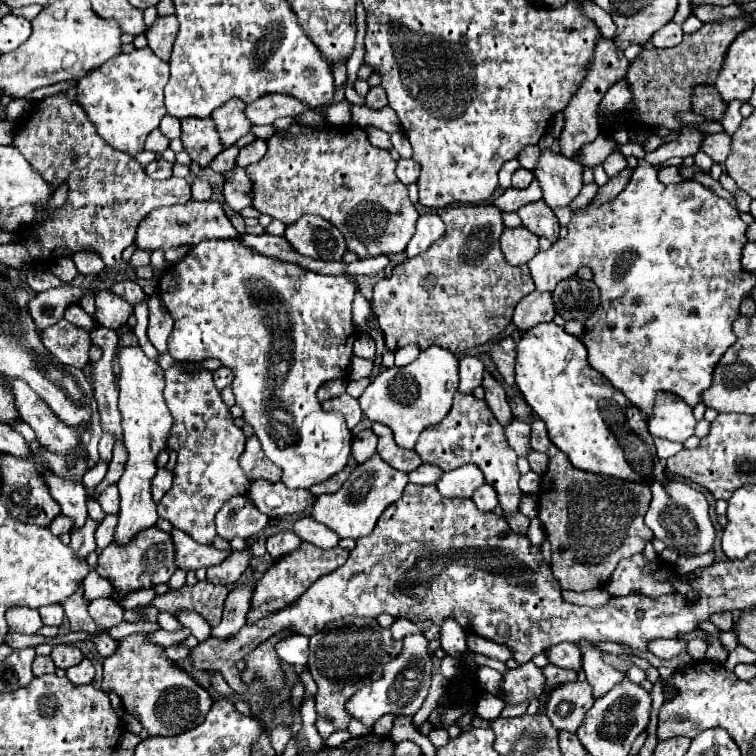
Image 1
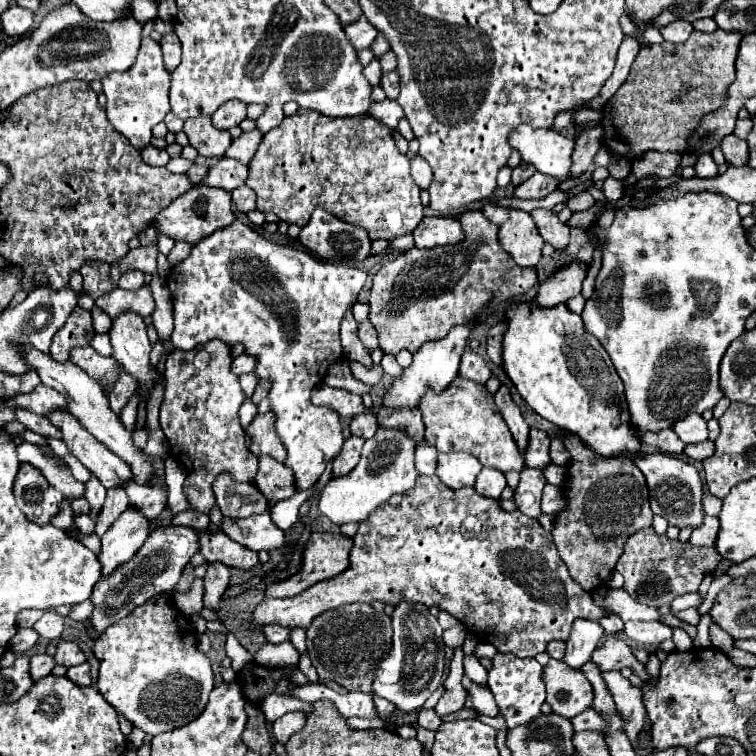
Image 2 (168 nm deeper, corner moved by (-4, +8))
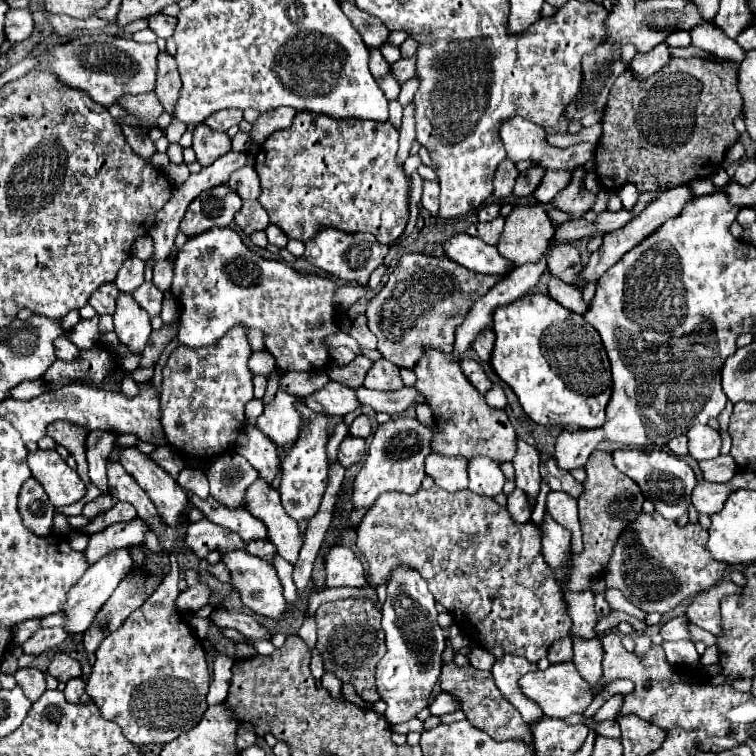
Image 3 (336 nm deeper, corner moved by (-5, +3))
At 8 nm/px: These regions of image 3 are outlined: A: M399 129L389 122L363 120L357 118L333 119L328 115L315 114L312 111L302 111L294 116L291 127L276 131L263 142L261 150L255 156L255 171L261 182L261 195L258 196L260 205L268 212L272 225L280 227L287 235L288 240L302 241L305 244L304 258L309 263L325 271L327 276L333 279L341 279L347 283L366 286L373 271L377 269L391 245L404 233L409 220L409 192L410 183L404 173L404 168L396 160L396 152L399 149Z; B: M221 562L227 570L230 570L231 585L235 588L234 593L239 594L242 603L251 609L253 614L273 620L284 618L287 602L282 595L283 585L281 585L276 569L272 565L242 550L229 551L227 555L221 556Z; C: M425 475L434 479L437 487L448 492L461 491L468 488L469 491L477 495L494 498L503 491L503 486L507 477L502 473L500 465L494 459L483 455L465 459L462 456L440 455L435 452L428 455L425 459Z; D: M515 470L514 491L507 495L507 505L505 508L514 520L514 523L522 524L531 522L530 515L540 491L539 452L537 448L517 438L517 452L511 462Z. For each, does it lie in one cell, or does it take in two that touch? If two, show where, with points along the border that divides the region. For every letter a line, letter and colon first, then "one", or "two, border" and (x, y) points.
A: two, border (304, 243), (322, 228), (330, 227), (345, 232), (367, 231), (378, 241), (390, 245)
B: one
C: two, border (468, 459), (466, 465), (468, 487)
D: two, border (516, 488), (525, 493), (531, 501), (532, 507)

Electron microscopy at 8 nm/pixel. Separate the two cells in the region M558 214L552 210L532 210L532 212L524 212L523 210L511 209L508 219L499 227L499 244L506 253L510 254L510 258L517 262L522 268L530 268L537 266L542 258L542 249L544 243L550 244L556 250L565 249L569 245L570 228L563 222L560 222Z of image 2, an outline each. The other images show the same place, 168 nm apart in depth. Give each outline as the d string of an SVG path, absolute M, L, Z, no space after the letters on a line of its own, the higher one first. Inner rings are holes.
M511 209L506 222L500 224L498 238L503 250L522 268L535 267L542 258L544 241L529 212Z
M532 210L530 215L541 234L544 243L550 244L556 250L565 249L569 245L570 228L563 222L560 222L558 214L552 210Z

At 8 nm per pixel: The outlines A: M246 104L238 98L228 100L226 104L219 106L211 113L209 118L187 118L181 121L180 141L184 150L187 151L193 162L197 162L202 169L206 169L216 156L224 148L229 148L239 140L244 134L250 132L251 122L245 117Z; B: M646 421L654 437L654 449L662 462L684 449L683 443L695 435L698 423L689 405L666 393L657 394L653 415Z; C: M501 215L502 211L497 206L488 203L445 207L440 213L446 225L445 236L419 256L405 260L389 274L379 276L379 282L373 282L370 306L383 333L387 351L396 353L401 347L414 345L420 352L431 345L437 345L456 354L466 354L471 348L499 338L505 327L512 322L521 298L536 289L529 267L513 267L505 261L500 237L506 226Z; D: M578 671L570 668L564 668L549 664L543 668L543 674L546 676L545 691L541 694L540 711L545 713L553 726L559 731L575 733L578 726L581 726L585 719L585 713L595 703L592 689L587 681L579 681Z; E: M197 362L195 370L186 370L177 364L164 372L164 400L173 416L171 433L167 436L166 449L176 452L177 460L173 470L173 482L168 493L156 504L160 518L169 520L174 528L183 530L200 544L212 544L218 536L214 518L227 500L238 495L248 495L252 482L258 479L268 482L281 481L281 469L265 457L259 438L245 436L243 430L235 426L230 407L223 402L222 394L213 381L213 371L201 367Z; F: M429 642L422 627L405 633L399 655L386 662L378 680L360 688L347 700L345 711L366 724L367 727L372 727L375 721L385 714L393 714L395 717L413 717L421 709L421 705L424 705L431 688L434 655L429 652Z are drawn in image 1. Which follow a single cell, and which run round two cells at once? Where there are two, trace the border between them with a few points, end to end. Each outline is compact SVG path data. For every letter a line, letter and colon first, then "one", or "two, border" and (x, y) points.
A: two, border (210, 116), (218, 138), (224, 147)
B: two, border (654, 437), (662, 437), (682, 444)
C: one
D: two, border (577, 680), (560, 682), (553, 686), (545, 694), (543, 711)
E: two, border (246, 438), (238, 461), (251, 482)
F: one

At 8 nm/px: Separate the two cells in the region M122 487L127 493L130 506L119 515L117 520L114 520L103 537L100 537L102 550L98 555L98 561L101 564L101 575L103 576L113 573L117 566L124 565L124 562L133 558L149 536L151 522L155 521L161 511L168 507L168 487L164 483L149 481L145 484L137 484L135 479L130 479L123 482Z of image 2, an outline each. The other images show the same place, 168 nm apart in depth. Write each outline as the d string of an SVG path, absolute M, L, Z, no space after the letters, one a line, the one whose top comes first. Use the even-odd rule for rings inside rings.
M135 479L122 483L127 493L129 504L134 509L143 512L149 521L155 521L161 511L168 507L168 487L166 484L149 481L137 484Z
M129 506L114 520L103 537L100 537L102 550L98 561L101 564L101 575L113 573L117 566L133 558L149 536L151 522L133 506Z

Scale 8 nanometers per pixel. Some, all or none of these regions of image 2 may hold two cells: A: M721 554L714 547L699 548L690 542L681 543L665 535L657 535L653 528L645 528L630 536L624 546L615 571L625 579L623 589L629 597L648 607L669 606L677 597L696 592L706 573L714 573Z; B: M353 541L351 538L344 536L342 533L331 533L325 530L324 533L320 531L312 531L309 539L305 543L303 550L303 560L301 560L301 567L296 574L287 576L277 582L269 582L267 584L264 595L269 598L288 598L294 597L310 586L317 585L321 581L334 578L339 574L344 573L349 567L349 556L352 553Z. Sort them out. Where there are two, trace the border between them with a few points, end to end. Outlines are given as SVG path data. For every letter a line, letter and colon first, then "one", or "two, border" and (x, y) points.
A: one
B: one

